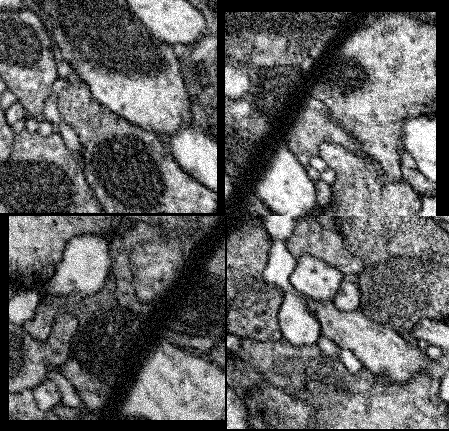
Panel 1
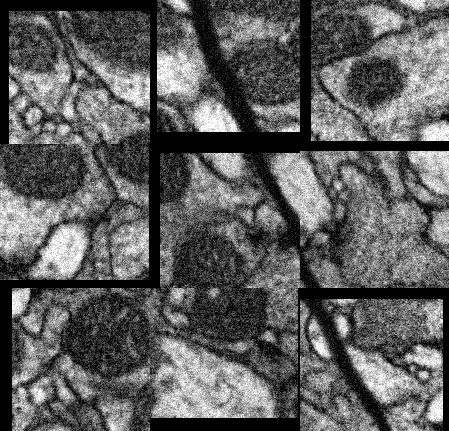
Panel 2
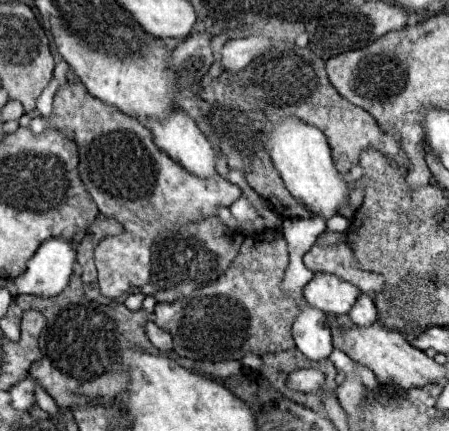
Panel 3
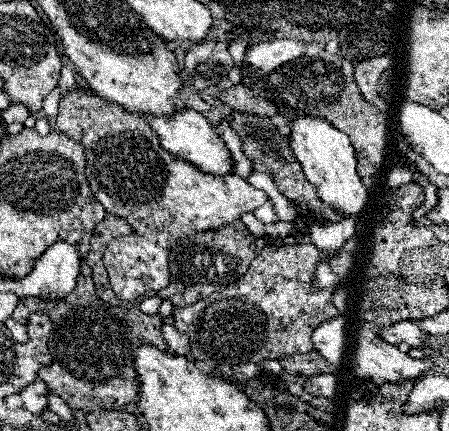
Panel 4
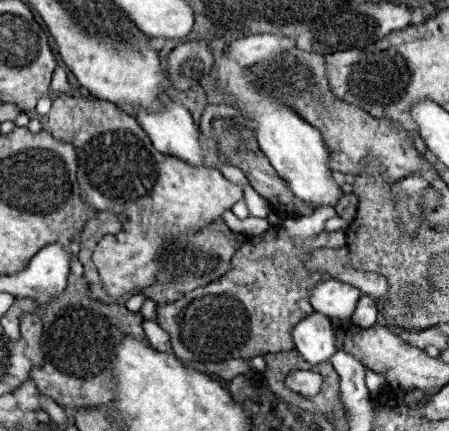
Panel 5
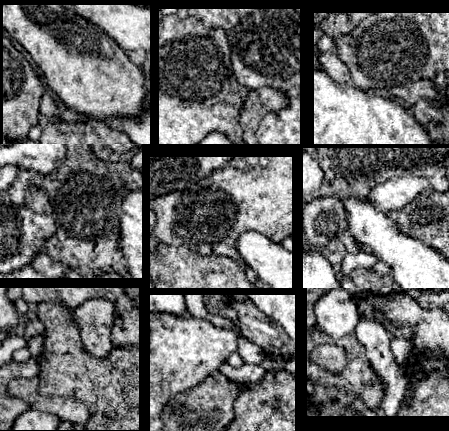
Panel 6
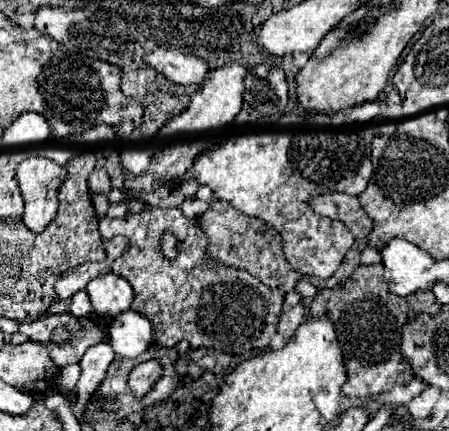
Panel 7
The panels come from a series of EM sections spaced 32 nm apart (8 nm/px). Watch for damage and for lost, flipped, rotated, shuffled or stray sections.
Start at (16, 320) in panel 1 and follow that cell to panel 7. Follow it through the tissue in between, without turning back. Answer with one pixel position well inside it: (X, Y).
(443, 295)

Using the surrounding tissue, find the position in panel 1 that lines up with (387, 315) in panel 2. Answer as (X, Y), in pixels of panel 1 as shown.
(391, 286)

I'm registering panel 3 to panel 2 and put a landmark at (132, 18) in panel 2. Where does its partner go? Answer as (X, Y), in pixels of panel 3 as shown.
(110, 13)

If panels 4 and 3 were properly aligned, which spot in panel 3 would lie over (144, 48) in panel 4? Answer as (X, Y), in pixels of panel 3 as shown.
(134, 46)

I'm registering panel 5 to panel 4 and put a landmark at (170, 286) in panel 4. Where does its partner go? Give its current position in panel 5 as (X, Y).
(153, 283)

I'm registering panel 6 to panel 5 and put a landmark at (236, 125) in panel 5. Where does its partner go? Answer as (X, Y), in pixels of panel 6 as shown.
(378, 272)

